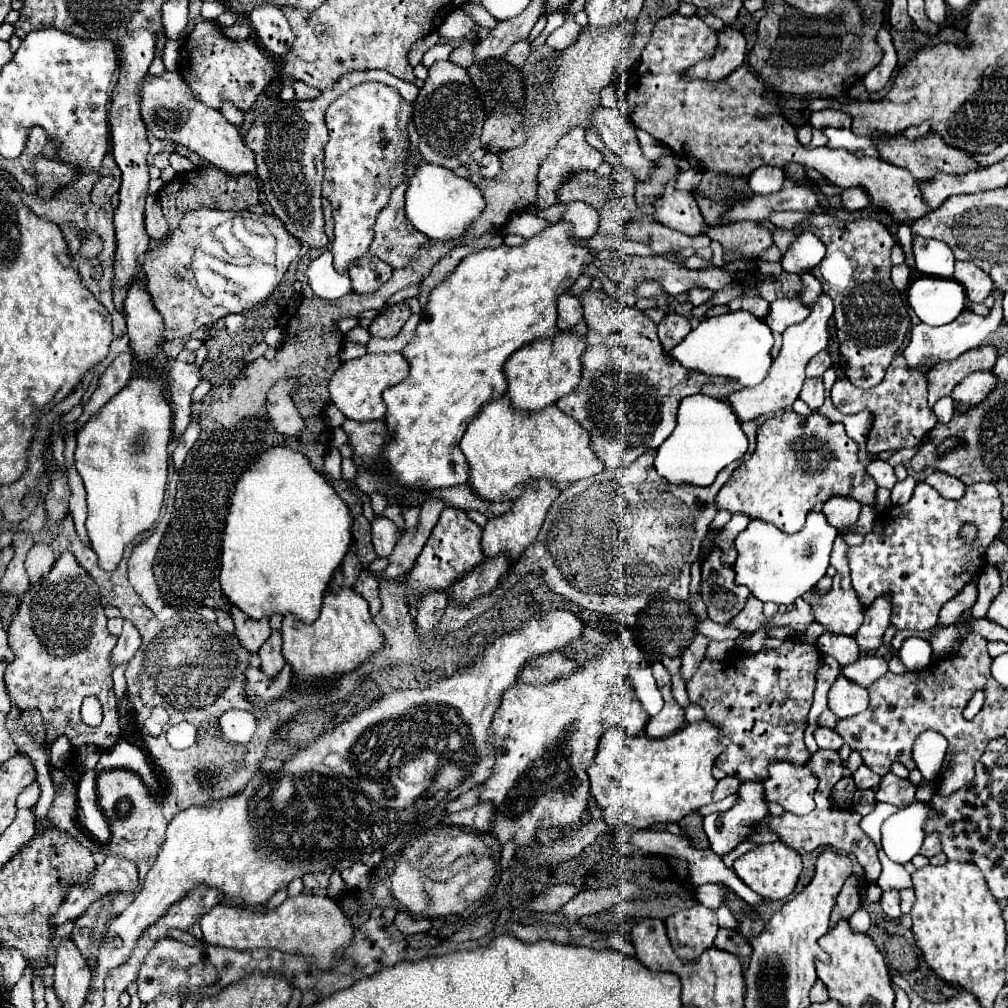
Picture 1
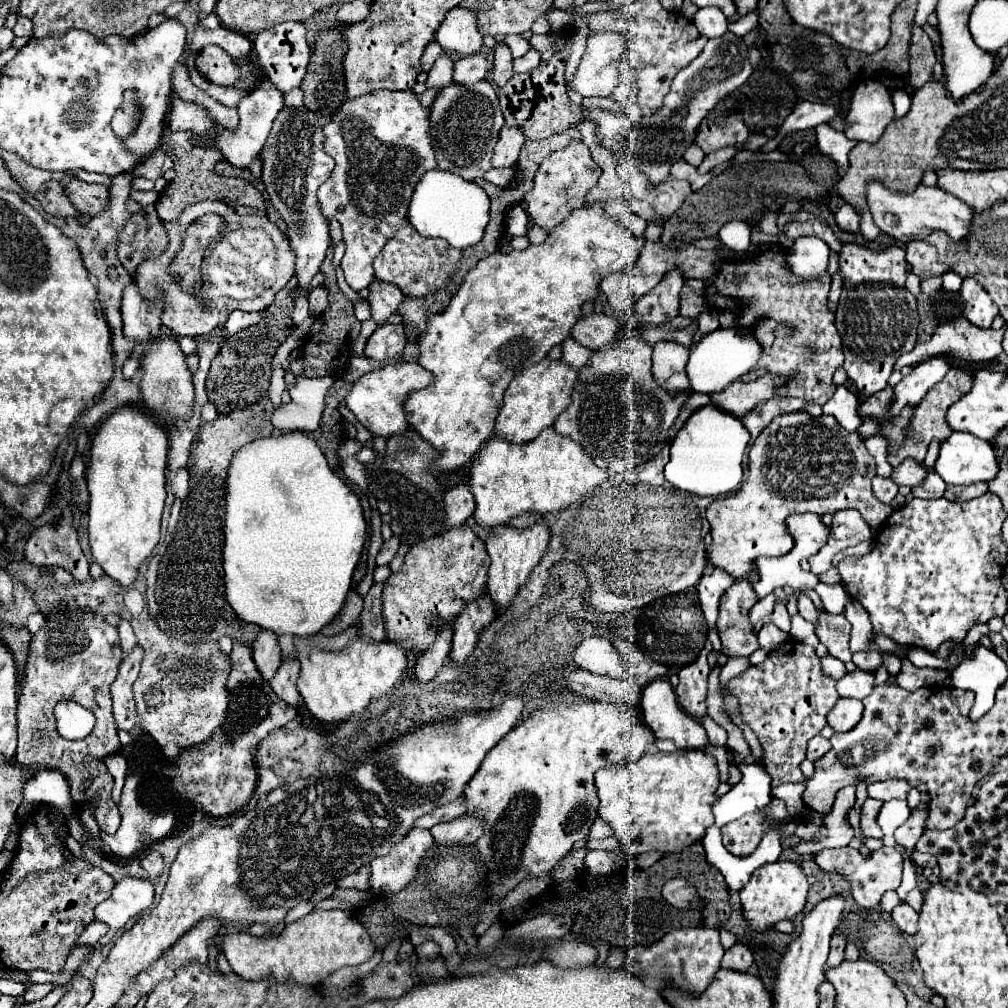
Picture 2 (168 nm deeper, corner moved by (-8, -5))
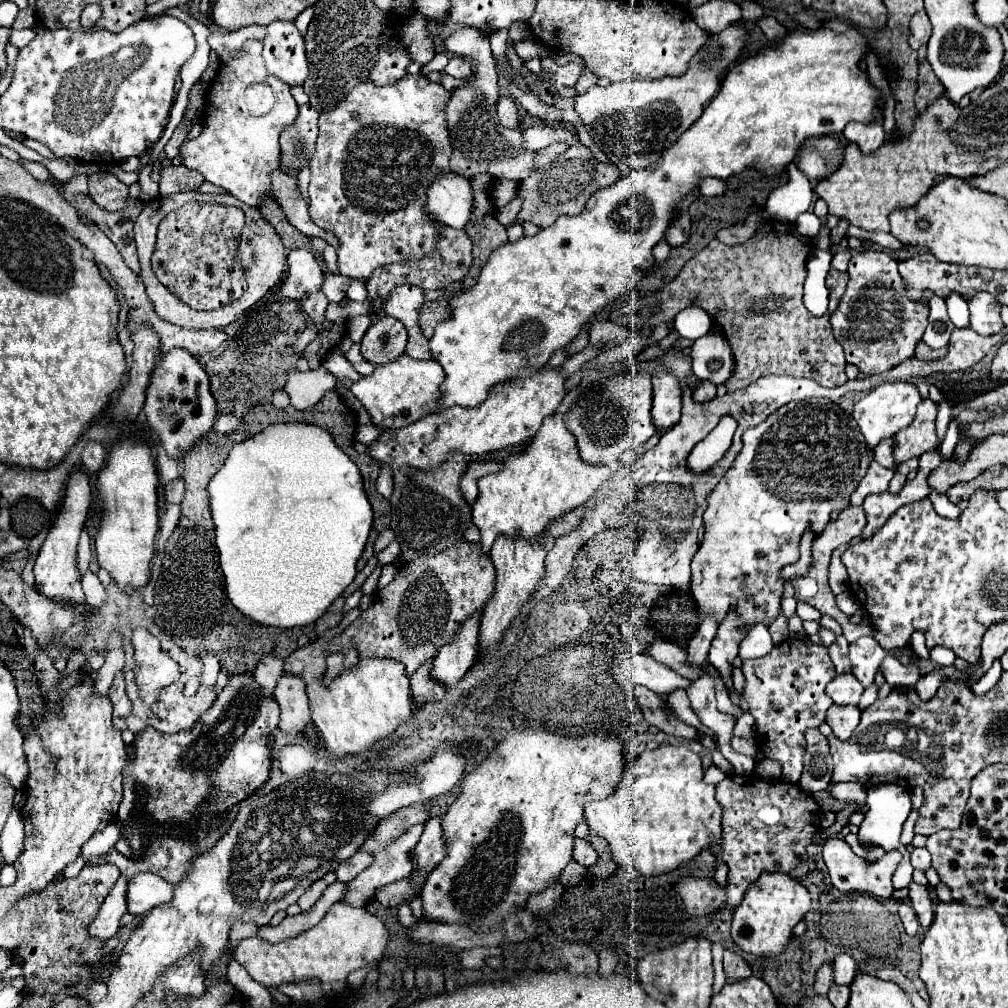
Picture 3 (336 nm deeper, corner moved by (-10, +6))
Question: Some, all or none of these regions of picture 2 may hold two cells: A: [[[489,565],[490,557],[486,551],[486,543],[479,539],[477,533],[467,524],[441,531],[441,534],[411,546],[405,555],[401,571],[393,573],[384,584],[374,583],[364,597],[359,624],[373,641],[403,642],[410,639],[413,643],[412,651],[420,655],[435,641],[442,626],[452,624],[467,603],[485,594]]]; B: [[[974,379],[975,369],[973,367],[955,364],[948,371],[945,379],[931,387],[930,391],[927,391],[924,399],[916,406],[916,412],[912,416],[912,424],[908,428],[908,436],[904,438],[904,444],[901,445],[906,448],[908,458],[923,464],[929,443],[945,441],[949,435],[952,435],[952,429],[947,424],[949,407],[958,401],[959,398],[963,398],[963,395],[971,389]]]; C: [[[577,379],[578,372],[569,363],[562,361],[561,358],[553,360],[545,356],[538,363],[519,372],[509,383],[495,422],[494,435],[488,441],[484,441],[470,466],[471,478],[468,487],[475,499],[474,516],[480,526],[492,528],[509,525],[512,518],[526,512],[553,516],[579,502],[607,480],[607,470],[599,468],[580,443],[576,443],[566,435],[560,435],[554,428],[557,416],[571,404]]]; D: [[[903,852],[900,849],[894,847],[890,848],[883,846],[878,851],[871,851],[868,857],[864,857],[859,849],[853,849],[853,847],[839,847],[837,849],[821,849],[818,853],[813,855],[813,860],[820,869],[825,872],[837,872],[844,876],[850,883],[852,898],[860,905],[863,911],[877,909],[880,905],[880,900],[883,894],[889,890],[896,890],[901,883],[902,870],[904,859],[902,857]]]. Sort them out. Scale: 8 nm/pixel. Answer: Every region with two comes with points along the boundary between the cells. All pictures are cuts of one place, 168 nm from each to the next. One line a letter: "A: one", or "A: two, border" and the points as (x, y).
A: two, border (384, 584), (381, 591), (381, 611), (386, 639)
B: one
C: two, border (553, 426), (547, 426), (536, 437), (522, 443), (510, 442), (503, 436), (494, 435)
D: one

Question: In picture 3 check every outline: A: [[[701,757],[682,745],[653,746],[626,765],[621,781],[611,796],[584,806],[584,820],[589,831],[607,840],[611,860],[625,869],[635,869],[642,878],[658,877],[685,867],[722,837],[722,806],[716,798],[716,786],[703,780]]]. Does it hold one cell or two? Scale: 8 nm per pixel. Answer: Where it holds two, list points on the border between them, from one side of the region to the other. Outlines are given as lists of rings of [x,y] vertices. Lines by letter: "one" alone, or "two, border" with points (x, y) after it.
A: one

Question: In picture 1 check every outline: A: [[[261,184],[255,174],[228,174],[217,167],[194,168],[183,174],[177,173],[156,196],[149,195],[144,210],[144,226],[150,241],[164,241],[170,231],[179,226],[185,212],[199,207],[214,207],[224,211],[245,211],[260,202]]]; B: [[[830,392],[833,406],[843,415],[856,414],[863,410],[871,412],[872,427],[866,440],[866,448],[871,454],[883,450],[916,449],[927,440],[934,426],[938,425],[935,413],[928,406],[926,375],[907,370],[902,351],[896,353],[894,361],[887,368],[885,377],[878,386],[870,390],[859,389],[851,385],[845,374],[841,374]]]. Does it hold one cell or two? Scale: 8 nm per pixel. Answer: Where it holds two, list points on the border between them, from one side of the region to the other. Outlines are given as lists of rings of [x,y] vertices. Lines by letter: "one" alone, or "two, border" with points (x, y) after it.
A: two, border (156, 196), (156, 200), (170, 230)
B: one

